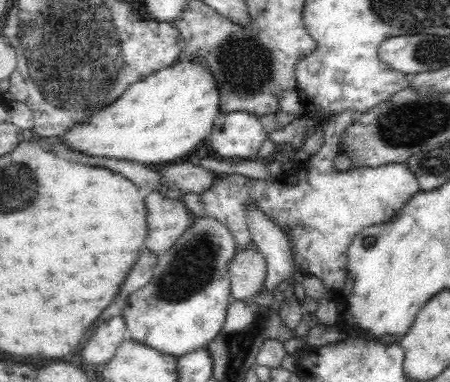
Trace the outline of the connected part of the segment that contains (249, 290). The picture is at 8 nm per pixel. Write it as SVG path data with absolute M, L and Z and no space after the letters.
M239 249L229 264L231 300L251 300L264 288L265 257L255 249Z

